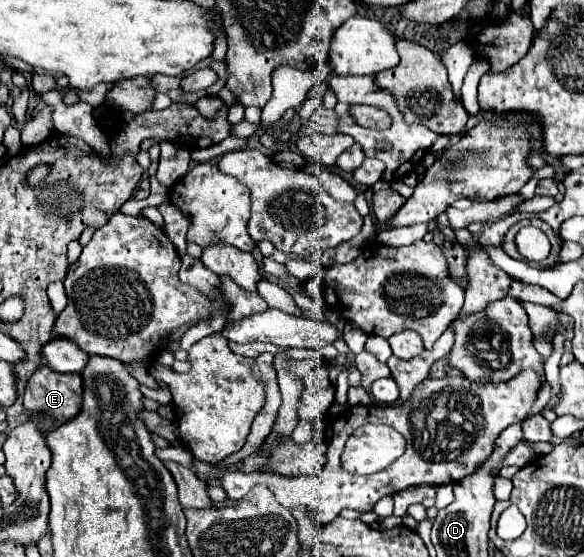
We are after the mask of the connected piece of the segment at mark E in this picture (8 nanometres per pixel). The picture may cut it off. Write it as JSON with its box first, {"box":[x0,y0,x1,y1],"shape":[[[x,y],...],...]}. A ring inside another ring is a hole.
{"box":[25,366,81,422],"shape":[[[41,366],[25,386],[25,410],[43,420],[65,422],[75,418],[81,408],[81,376],[59,374]]]}

